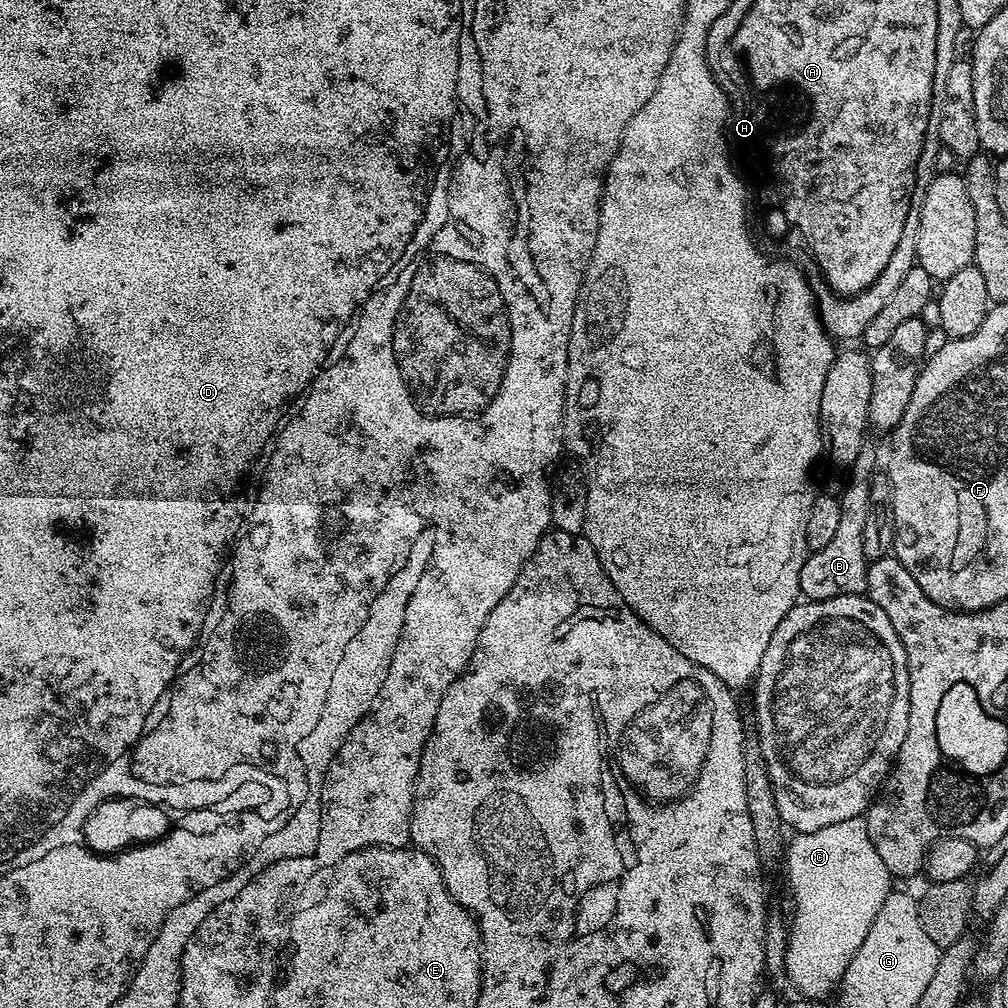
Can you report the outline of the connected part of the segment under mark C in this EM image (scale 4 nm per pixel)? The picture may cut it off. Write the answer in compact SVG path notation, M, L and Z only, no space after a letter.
M864 816L846 818L846 822L826 826L826 830L793 835L786 844L786 860L787 856L788 880L792 883L792 896L796 899L796 917L790 920L786 950L788 984L796 987L801 997L824 998L831 988L833 991L839 985L866 934L870 934L870 926L874 926L874 918L878 918L882 902L886 902L888 893L893 891L894 877L886 870L886 862L882 862L878 850L874 850L874 842L870 842L868 822Z

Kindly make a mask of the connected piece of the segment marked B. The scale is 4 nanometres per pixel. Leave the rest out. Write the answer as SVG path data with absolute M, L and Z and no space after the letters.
M866 446L858 454L858 458L852 463L848 485L844 493L839 493L840 513L838 514L838 527L834 529L834 539L822 546L822 550L811 553L802 566L800 575L800 590L808 600L829 600L835 596L846 596L849 594L860 594L868 586L868 565L870 561L862 554L862 526L866 526L866 510L870 510L870 486L872 478L877 471L876 452L872 446Z

